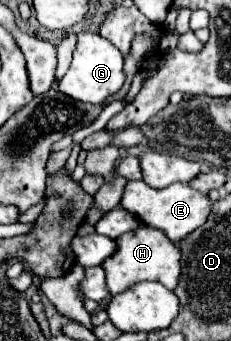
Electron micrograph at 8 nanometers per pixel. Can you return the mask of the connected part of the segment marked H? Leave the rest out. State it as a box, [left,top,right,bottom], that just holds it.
[103,226,181,296]

